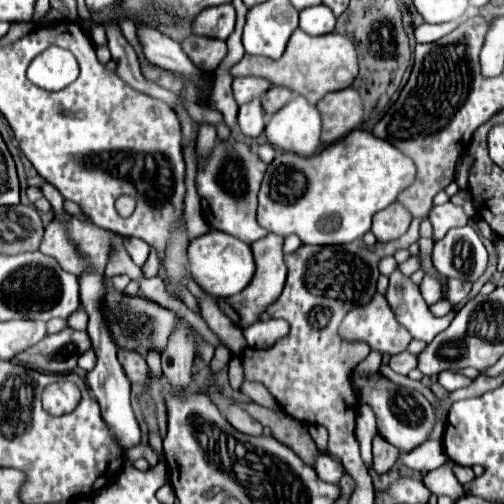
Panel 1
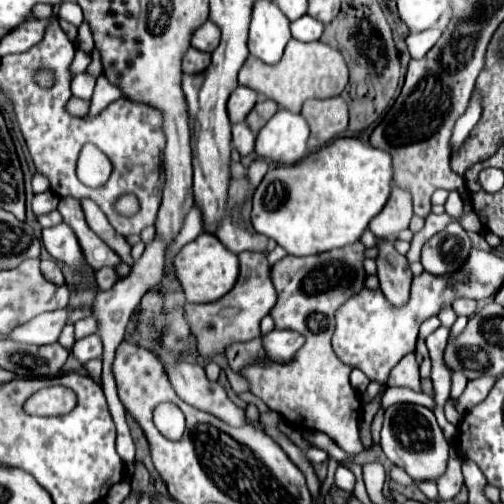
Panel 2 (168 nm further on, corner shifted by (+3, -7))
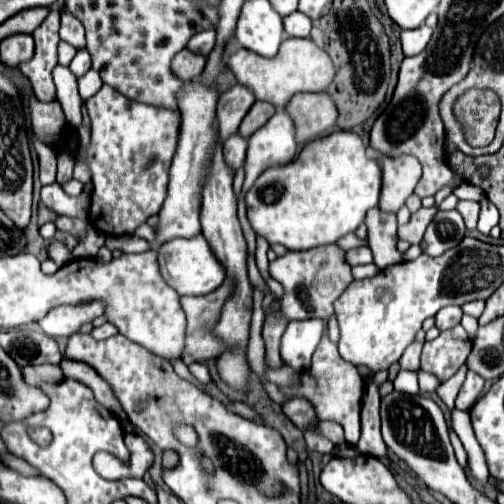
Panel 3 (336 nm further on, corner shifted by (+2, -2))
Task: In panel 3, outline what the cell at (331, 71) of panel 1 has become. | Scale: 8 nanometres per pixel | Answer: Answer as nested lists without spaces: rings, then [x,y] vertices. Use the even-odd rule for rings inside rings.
[[[286,38],[280,44],[278,54],[272,58],[264,58],[254,52],[248,52],[246,48],[240,48],[230,52],[226,62],[228,70],[232,70],[236,76],[236,82],[248,86],[254,92],[256,100],[270,102],[276,108],[284,108],[286,102],[298,92],[326,90],[326,86],[334,80],[336,74],[330,56],[322,48],[318,48],[310,38]]]

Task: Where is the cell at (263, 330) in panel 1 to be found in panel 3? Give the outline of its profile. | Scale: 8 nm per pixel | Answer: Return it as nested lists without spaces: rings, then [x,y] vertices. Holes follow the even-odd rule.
[[[318,318],[290,322],[282,336],[282,348],[280,348],[282,360],[298,372],[308,370],[312,362],[312,354],[320,344],[324,330],[326,330],[326,322]]]

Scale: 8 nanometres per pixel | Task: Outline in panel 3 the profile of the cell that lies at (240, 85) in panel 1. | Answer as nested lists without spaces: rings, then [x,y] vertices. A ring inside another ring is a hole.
[[[242,84],[232,86],[226,90],[218,100],[218,134],[220,144],[228,138],[228,134],[236,134],[242,118],[250,110],[250,106],[256,102],[252,90],[248,90]]]

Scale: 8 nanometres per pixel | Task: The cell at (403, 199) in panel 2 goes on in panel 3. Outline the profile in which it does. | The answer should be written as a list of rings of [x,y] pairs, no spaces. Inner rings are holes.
[[[404,154],[400,158],[380,158],[382,170],[382,192],[380,192],[380,208],[384,212],[398,212],[404,206],[406,198],[414,192],[422,176],[420,162],[416,158]]]

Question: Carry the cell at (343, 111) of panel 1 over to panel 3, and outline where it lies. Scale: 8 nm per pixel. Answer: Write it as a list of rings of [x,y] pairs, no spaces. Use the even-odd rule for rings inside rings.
[[[324,92],[320,94],[296,94],[284,106],[284,112],[290,114],[296,126],[296,142],[308,144],[310,140],[320,138],[320,134],[334,130],[338,110],[332,98]]]

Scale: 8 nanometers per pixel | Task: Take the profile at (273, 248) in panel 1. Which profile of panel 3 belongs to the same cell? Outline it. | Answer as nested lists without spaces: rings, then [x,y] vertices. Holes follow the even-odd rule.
[[[224,280],[224,284],[212,294],[204,296],[188,296],[180,298],[180,306],[186,314],[186,346],[184,346],[184,362],[200,362],[216,358],[224,346],[212,334],[214,324],[218,322],[222,304],[232,294],[232,282]]]

